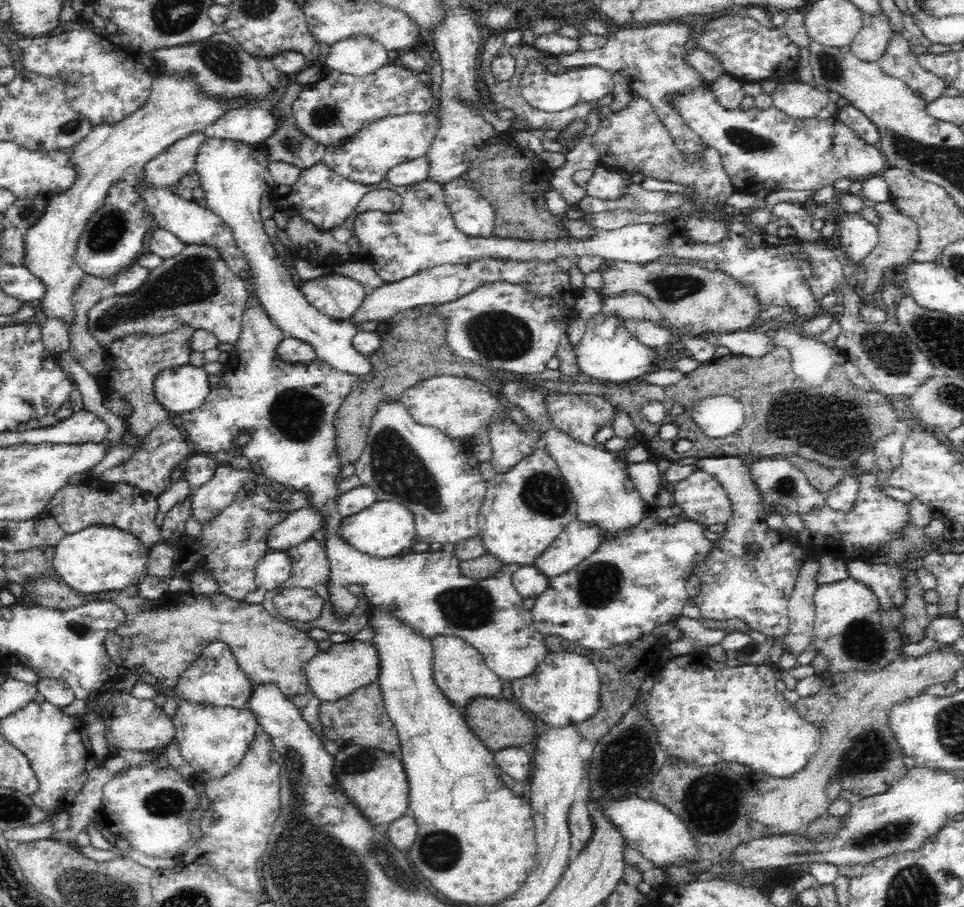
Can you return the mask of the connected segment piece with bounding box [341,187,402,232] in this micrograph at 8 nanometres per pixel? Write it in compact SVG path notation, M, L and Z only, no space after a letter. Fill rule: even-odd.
M374 187L358 201L356 208L350 213L350 216L346 217L346 220L341 224L341 227L347 228L352 232L353 222L361 212L369 210L398 212L401 206L402 197L397 192L390 189L378 189Z

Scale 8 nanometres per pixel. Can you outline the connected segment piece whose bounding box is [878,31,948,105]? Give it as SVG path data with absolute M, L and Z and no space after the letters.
M895 31L884 56L878 60L878 64L884 74L899 78L913 91L920 92L924 96L925 104L928 105L940 98L948 86L941 78L922 68L919 59L909 51L911 46L908 37Z

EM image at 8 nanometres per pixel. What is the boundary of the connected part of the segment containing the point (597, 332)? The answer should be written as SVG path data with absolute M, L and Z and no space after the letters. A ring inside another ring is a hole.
M601 311L586 320L576 353L577 364L587 379L613 383L622 383L650 372L660 356L658 350L644 345L627 330L624 319Z

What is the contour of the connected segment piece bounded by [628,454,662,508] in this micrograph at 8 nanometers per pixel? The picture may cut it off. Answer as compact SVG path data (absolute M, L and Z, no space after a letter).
M652 454L647 460L628 465L628 474L632 477L632 482L647 508L651 506L651 496L662 489L662 472L658 466L660 460L661 457Z

